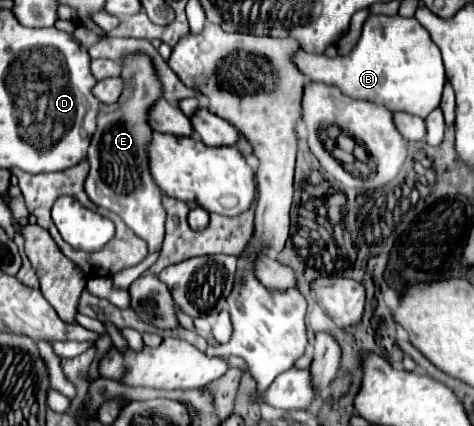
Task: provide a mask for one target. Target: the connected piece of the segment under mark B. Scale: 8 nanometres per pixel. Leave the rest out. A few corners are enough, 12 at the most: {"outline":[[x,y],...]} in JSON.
{"outline":[[369,16],[343,58],[297,50],[309,80],[419,118],[445,68],[415,18]]}

